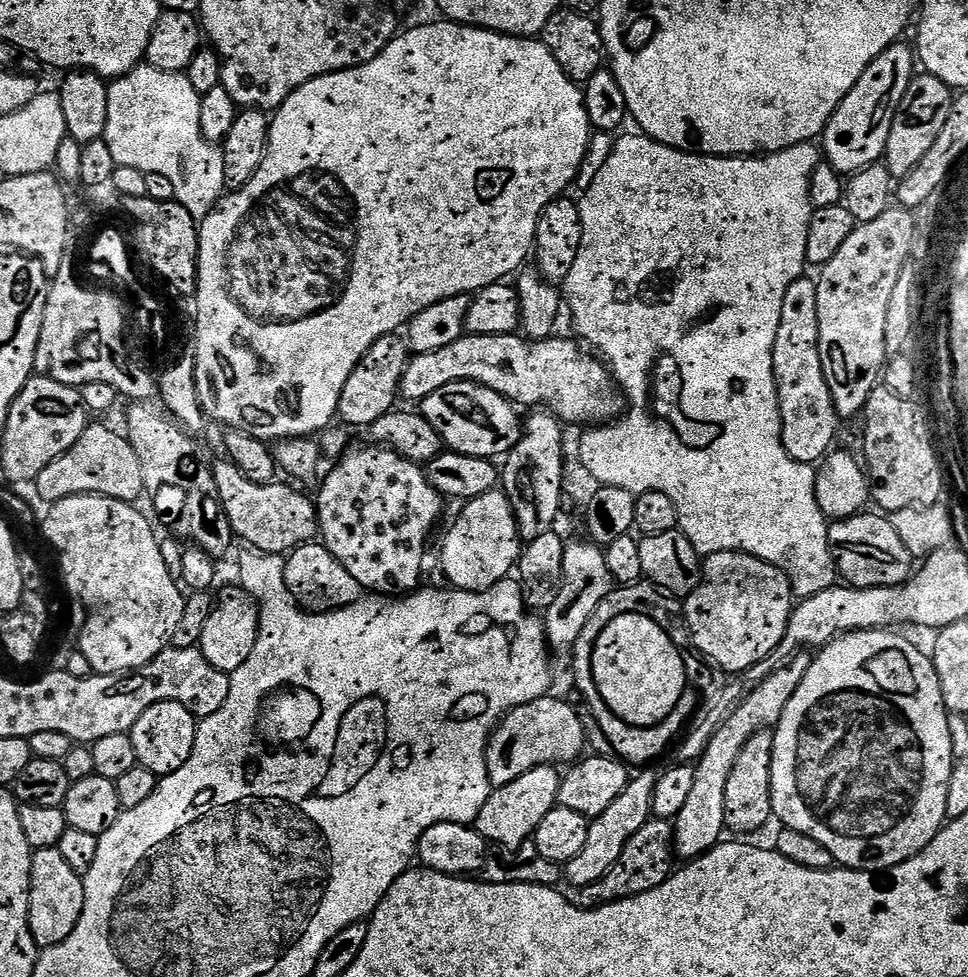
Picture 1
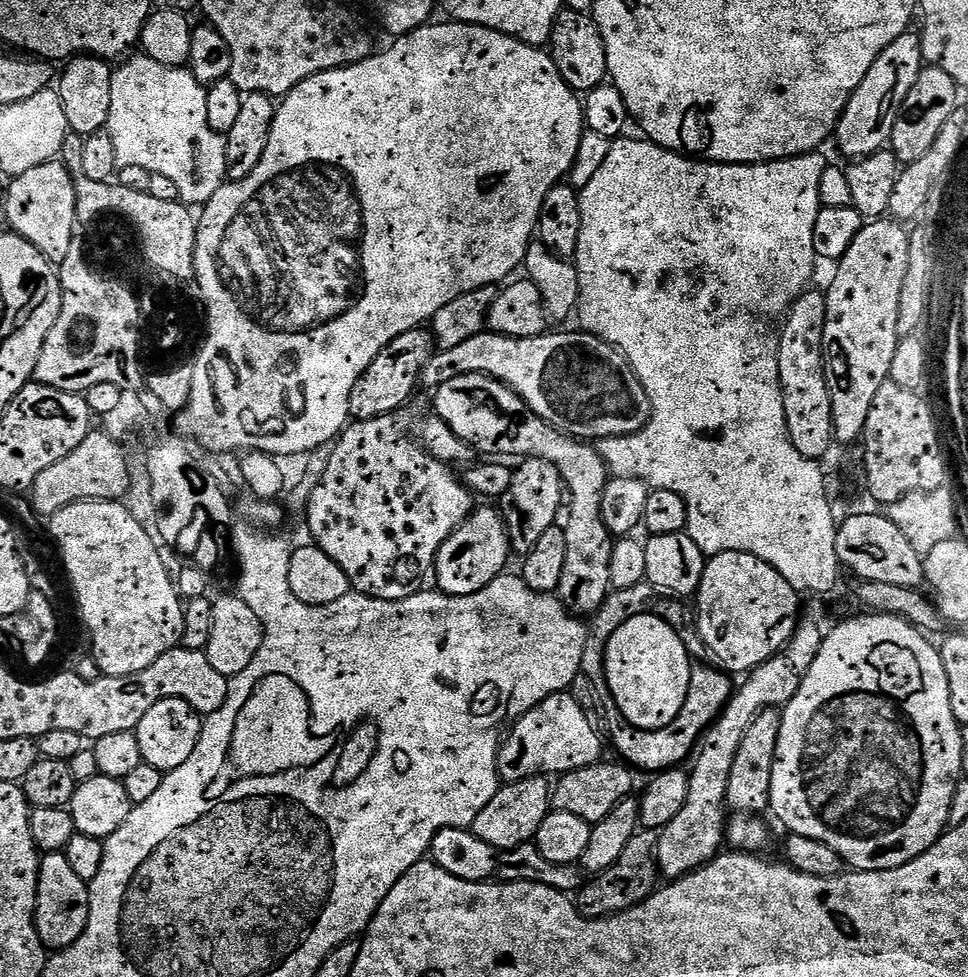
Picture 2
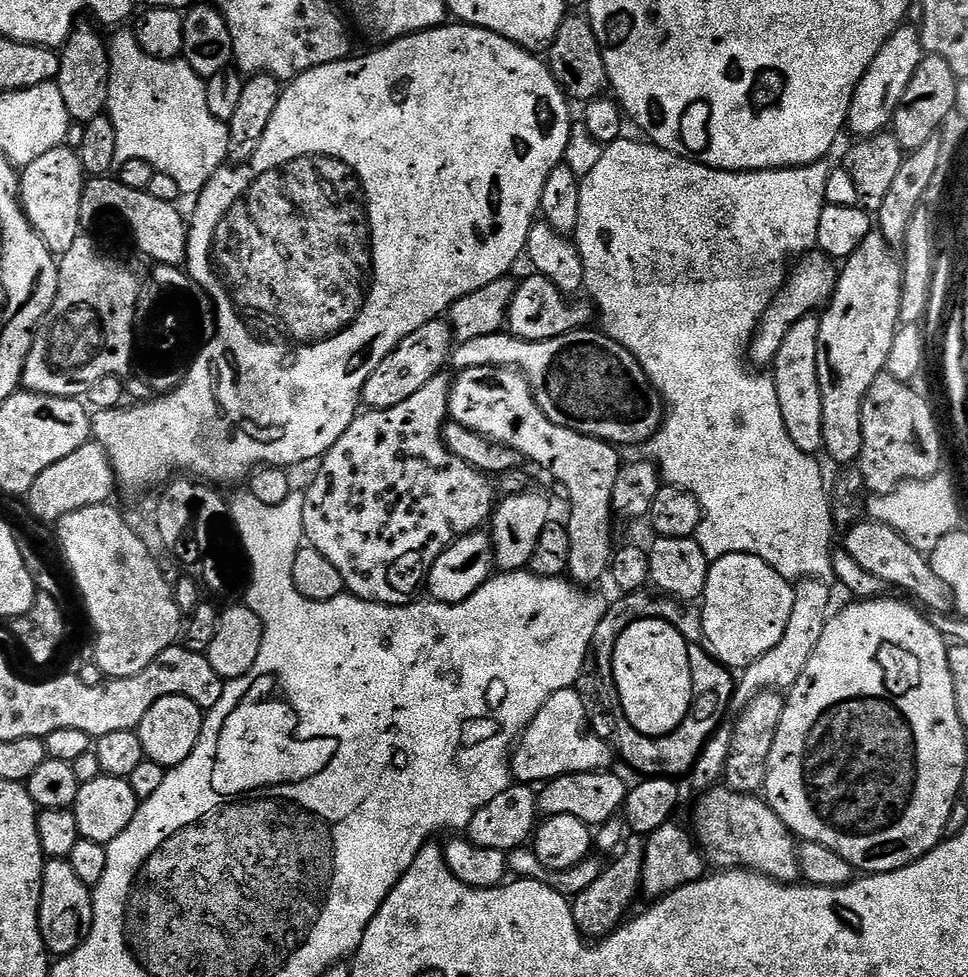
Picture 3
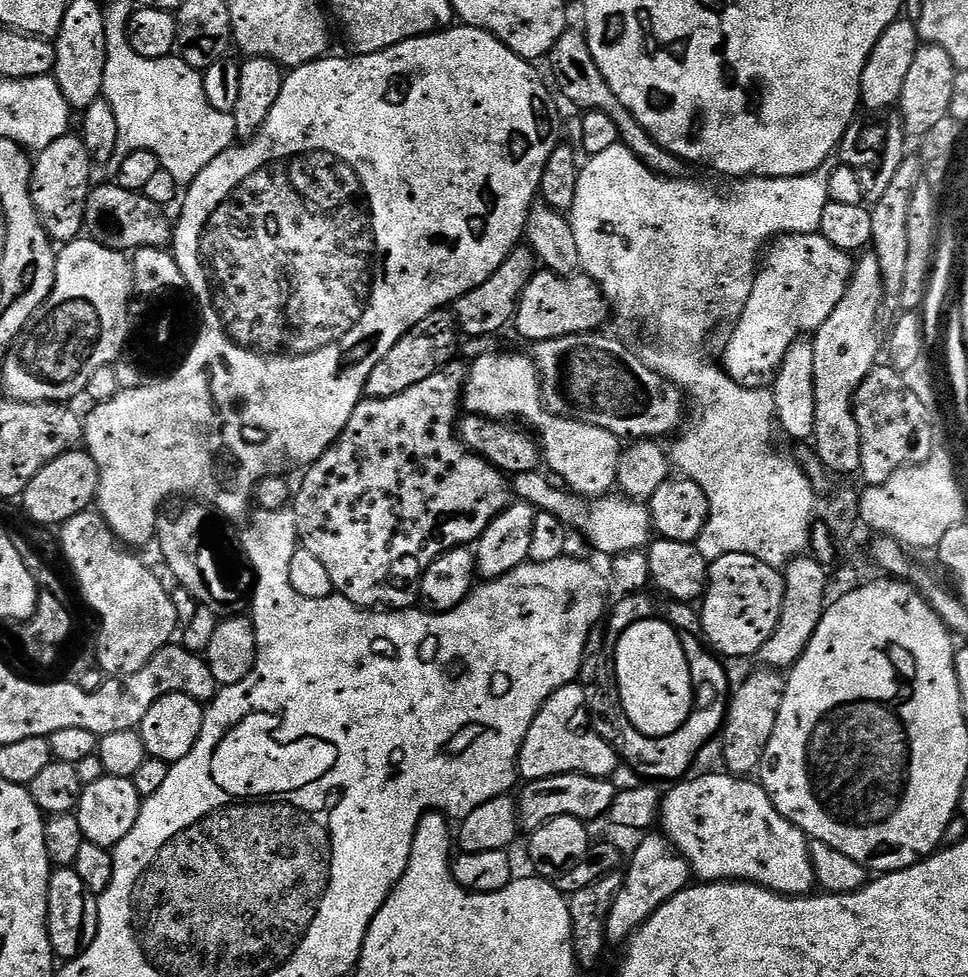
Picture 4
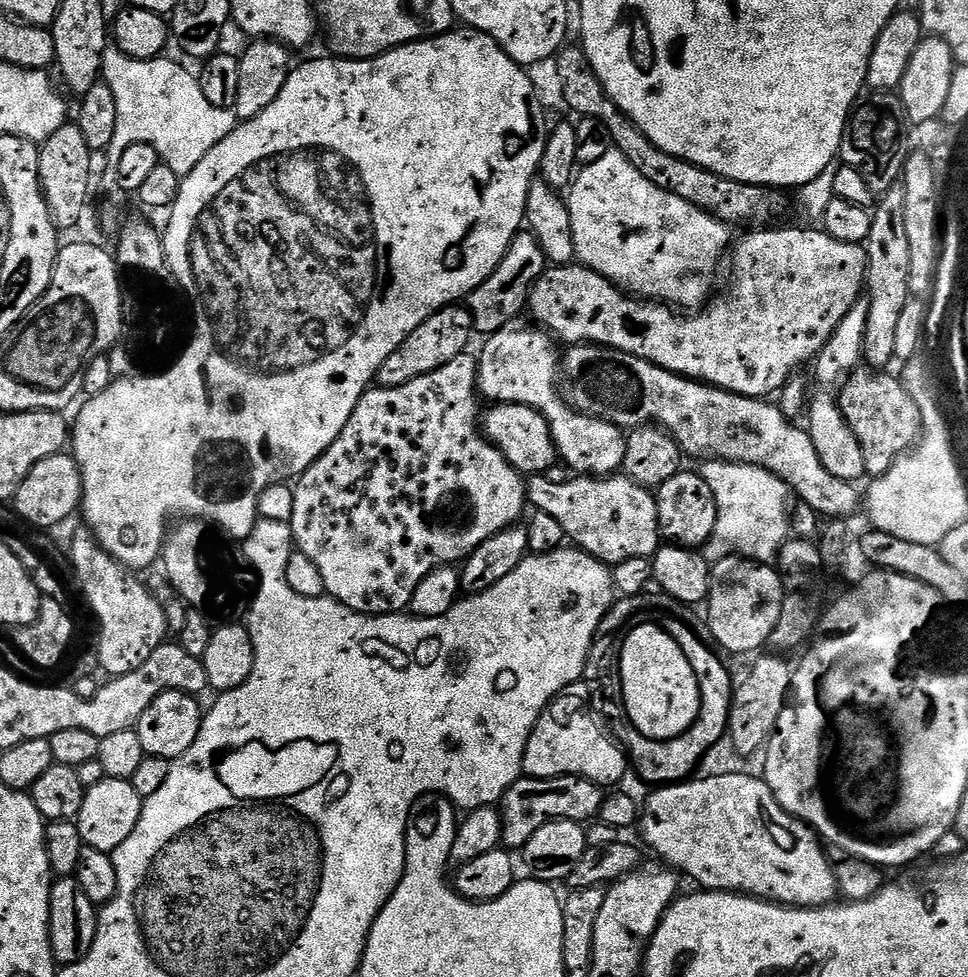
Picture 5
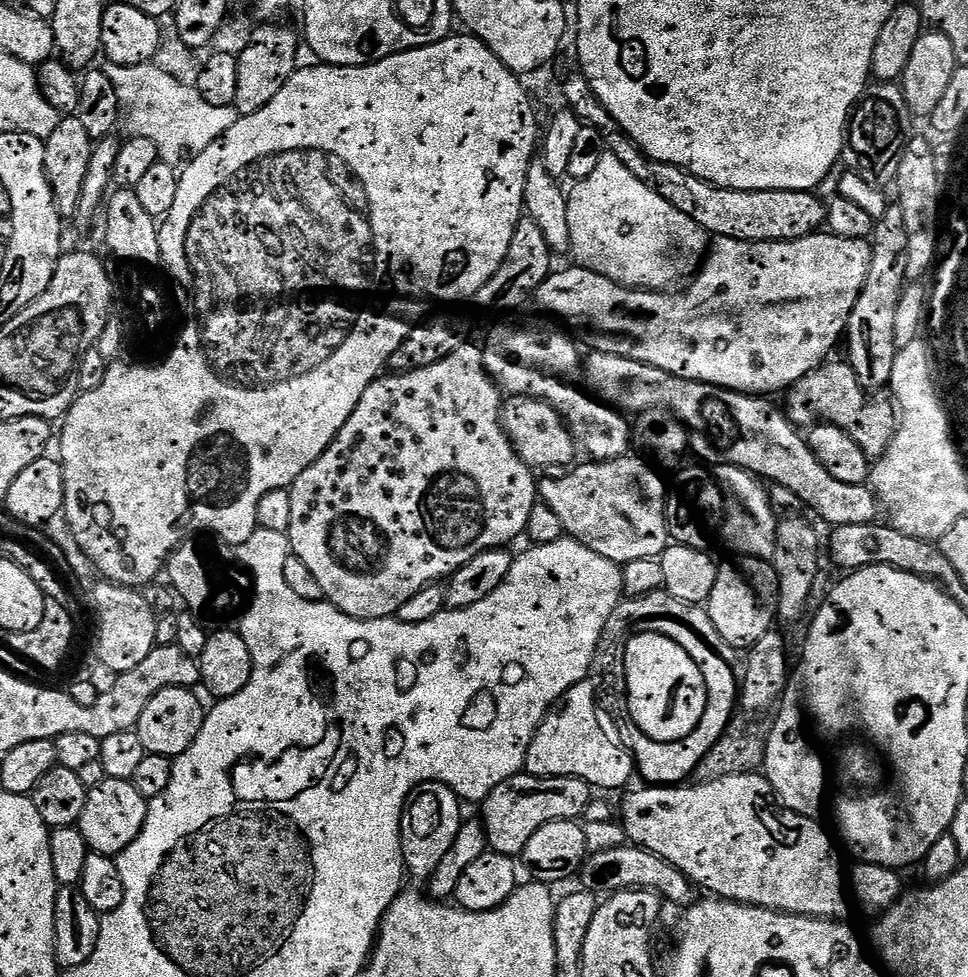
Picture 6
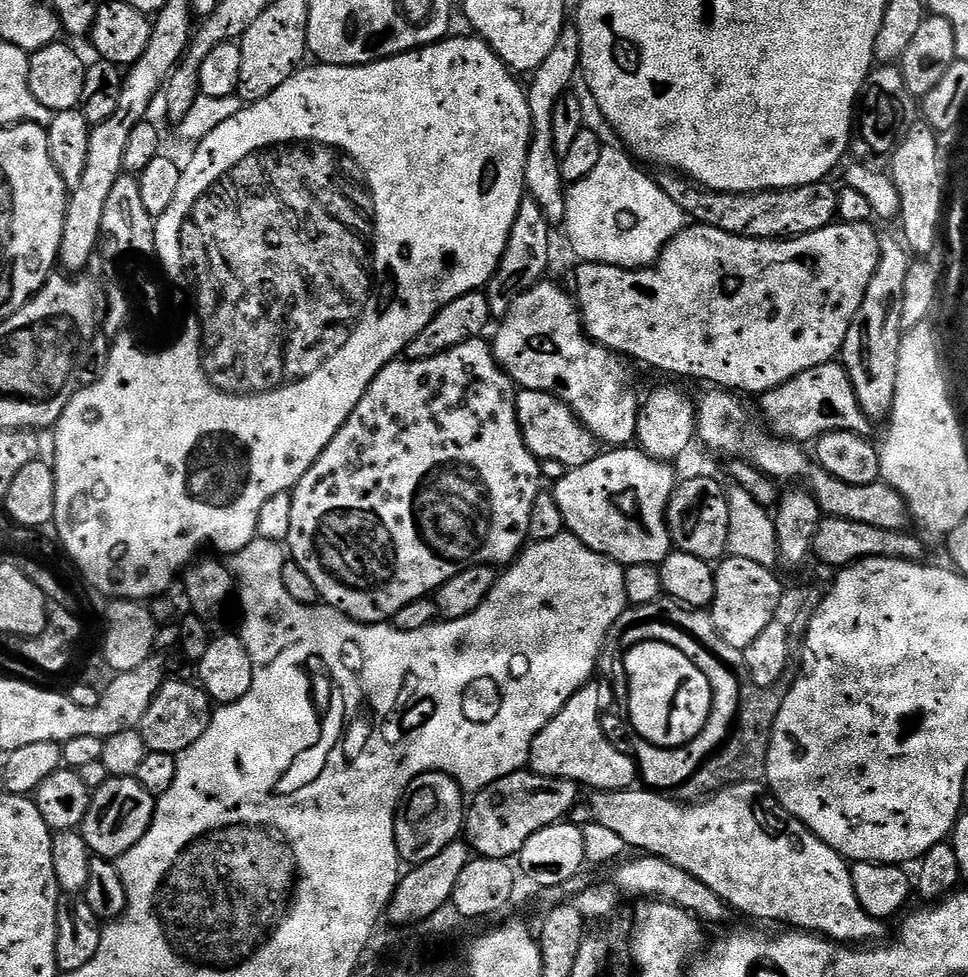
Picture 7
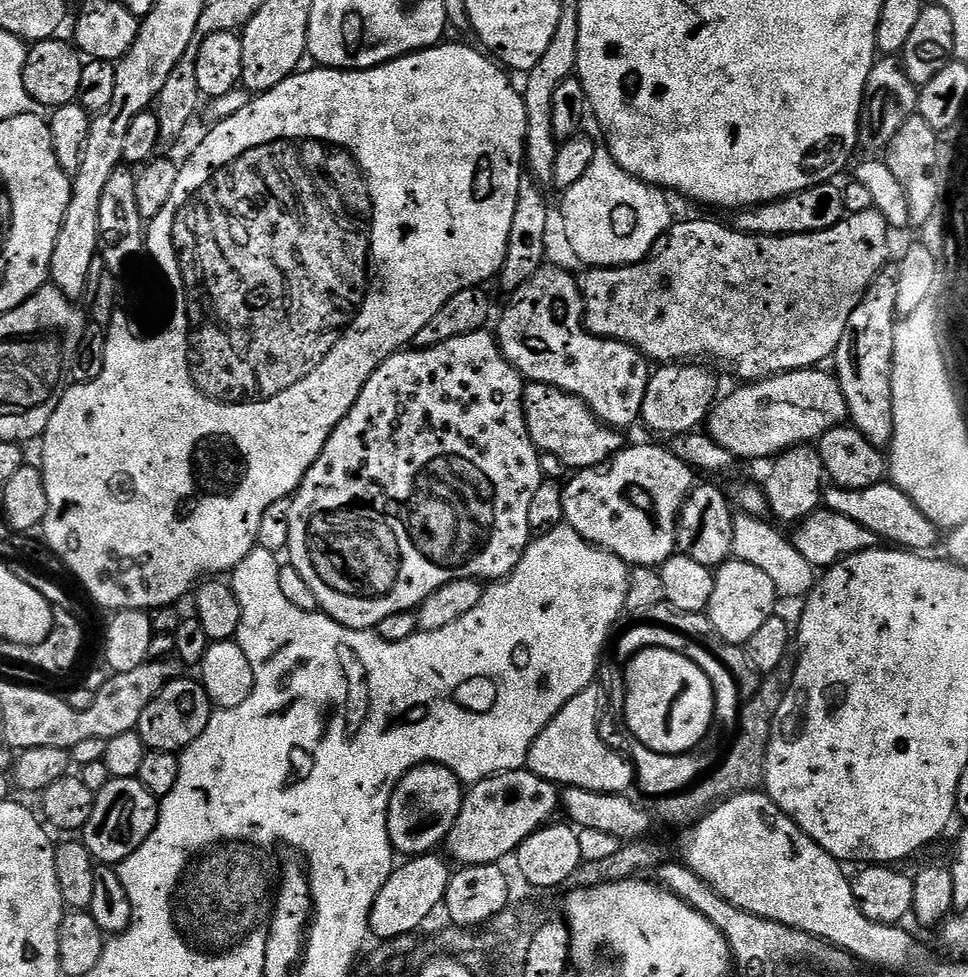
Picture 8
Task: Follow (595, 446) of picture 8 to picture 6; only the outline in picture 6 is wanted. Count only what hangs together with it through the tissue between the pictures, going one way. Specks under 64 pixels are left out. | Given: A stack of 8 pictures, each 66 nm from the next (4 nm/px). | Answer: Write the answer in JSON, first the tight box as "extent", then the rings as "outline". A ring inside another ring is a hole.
{"extent":[500,395,578,470],"outline":[[[509,395],[500,410],[500,425],[506,430],[518,458],[522,458],[530,469],[543,470],[548,466],[572,466],[577,463],[578,445],[572,431],[558,410],[537,396]]]}

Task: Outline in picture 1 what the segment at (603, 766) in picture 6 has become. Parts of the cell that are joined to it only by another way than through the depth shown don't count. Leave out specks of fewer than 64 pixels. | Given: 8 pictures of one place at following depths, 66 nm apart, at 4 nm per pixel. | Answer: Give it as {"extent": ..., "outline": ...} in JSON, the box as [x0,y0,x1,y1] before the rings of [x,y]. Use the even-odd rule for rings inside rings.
{"extent":[486,694,586,788],"outline":[[[549,694],[534,702],[526,702],[512,709],[497,724],[486,754],[488,777],[493,788],[506,786],[514,782],[514,778],[522,778],[522,774],[547,764],[568,766],[581,759],[586,748],[583,724],[567,699],[555,700],[554,696]]]}

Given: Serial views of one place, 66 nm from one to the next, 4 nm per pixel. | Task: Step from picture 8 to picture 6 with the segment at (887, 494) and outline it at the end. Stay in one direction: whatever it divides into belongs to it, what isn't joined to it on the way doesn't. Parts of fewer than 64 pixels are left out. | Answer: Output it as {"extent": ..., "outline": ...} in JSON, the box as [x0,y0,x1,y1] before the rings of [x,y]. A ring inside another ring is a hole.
{"extent":[583,350,881,526],"outline":[[[595,350],[589,351],[583,361],[583,376],[587,391],[609,408],[625,414],[668,411],[687,428],[688,446],[691,455],[700,459],[697,461],[708,466],[744,468],[769,485],[784,486],[802,500],[805,509],[813,508],[829,526],[874,524],[879,517],[876,515],[881,515],[877,493],[868,484],[838,482],[831,476],[830,470],[814,458],[814,450],[810,450],[801,429],[763,395],[731,392],[700,380],[678,378],[658,370],[658,366]]]}

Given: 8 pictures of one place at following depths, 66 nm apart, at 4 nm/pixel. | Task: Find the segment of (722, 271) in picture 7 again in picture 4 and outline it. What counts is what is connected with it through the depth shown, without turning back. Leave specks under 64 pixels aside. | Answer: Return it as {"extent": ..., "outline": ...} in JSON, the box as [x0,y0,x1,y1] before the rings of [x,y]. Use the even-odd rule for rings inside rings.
{"extent":[514,234,854,389],"outline":[[[819,234],[782,236],[771,241],[770,247],[763,253],[746,306],[731,325],[732,333],[724,344],[723,371],[727,372],[735,384],[741,384],[743,388],[767,389],[776,378],[776,371],[780,368],[782,358],[786,356],[786,350],[790,350],[795,340],[817,332],[822,322],[830,318],[834,306],[838,306],[842,294],[846,292],[853,267],[854,260],[849,253],[830,246],[830,242],[826,242],[826,238]],[[547,270],[537,271],[534,278],[522,290],[516,307],[514,329],[531,342],[557,340],[563,336],[577,336],[579,332],[595,332],[603,329],[610,317],[610,305],[602,290],[583,274],[557,276]]]}

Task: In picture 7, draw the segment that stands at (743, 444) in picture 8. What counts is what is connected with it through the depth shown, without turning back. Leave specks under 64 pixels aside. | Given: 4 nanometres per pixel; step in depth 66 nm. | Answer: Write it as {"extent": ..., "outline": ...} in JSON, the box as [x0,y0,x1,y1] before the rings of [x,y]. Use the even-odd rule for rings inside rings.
{"extent":[759,362,873,446],"outline":[[[840,362],[802,370],[802,374],[790,378],[782,386],[763,393],[759,400],[759,415],[772,435],[795,440],[801,446],[807,445],[807,440],[819,440],[827,432],[854,432],[865,438],[873,435],[873,421],[862,414],[862,406],[858,406],[858,394],[854,394],[854,386],[850,386],[850,374],[846,374]]]}

